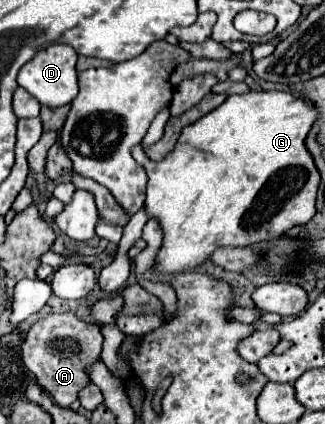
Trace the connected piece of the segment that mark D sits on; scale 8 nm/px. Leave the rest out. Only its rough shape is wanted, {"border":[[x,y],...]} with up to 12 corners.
{"border":[[43,48],[17,76],[43,106],[77,96],[77,52]]}

